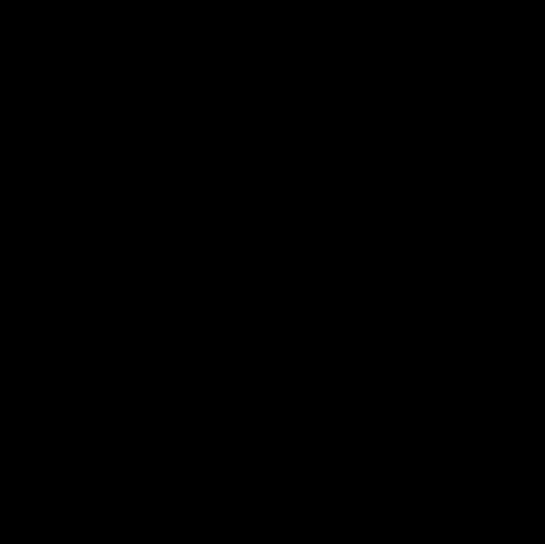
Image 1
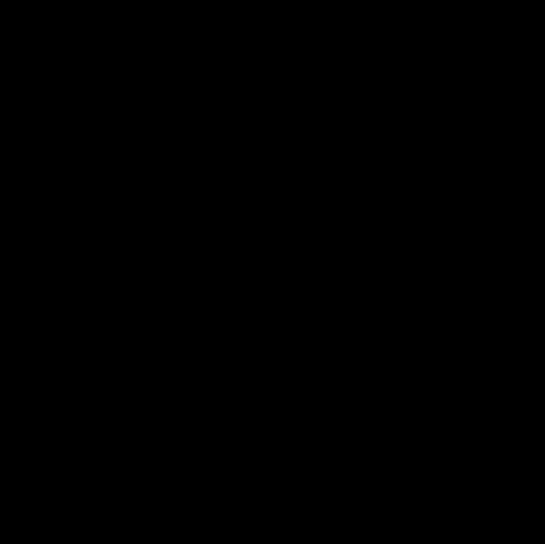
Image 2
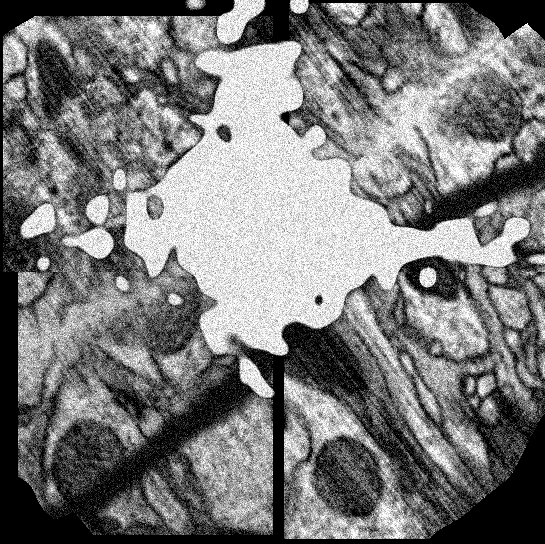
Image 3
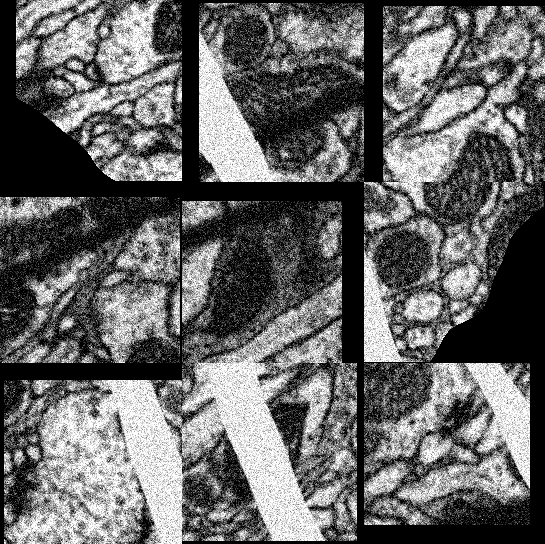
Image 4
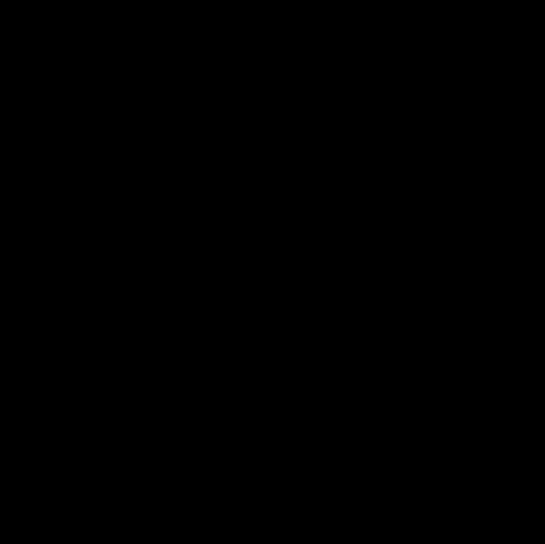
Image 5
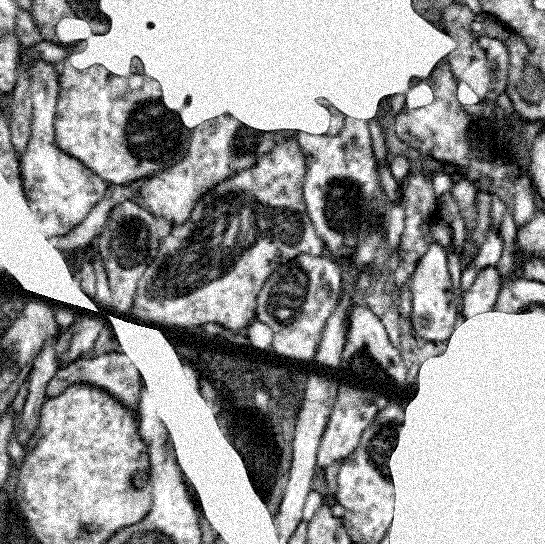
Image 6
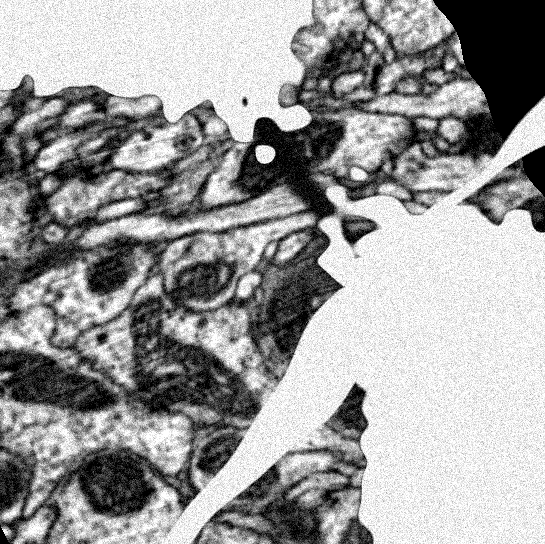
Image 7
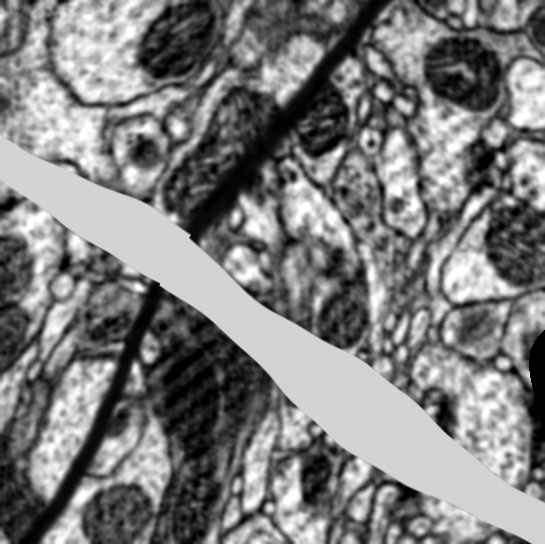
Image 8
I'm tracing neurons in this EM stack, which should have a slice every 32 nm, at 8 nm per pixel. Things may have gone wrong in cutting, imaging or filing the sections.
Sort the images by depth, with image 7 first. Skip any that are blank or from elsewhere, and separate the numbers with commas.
7, 6, 4, 3, 8

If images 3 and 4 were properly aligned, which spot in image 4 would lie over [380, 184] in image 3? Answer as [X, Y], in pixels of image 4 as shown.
[392, 83]

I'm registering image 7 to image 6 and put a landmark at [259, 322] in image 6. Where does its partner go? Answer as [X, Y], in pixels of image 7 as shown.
[237, 291]

